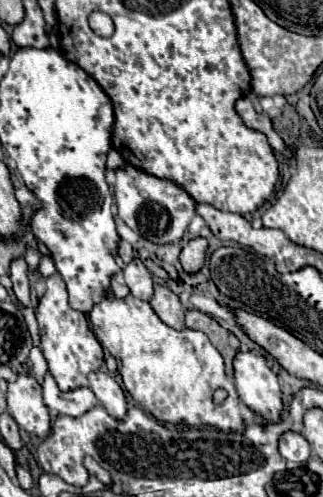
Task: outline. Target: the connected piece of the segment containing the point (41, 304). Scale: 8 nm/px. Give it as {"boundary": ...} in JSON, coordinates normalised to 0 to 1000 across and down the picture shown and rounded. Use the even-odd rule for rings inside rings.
{"boundary":[[[180,549],[142,557],[142,586],[118,602],[111,642],[118,642],[118,658],[124,658],[124,702],[130,702],[136,722],[149,726],[149,742],[155,742],[161,759],[173,763],[180,779],[192,787],[217,787],[217,783],[272,775],[266,751],[303,746],[310,734],[322,730],[316,694],[303,690],[297,674],[285,670],[272,638],[211,614],[204,573]]]}

